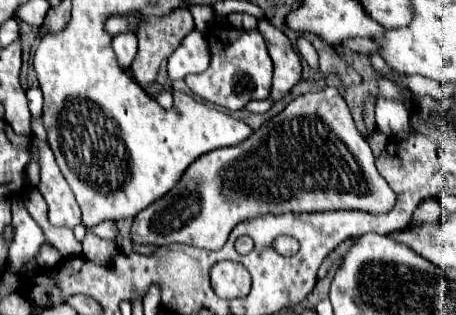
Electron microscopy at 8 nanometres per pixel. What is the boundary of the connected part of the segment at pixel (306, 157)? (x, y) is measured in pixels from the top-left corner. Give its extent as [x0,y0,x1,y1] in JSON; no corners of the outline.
[132,87,396,251]

